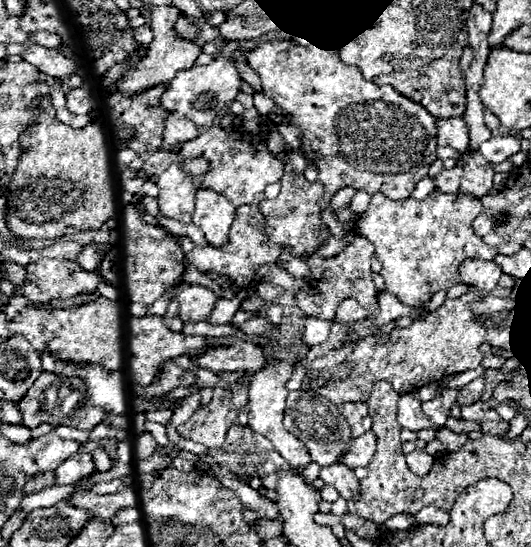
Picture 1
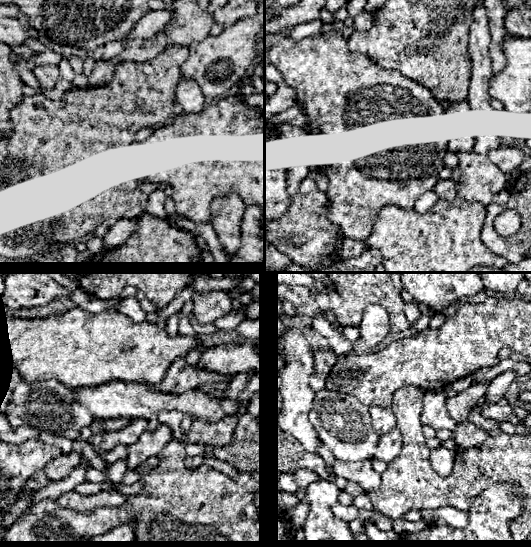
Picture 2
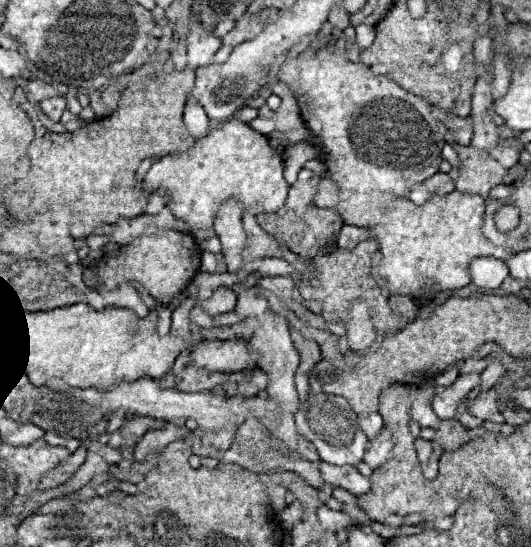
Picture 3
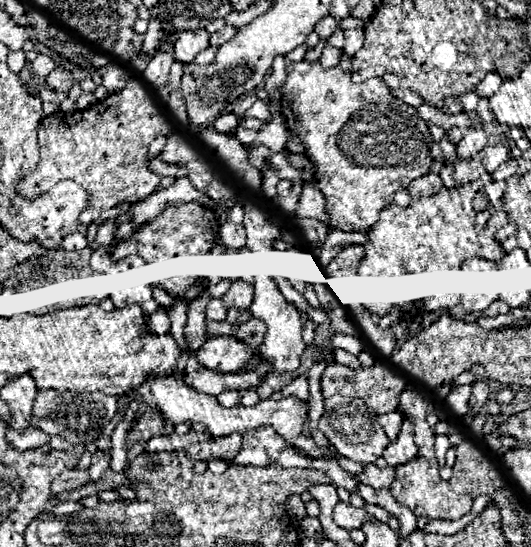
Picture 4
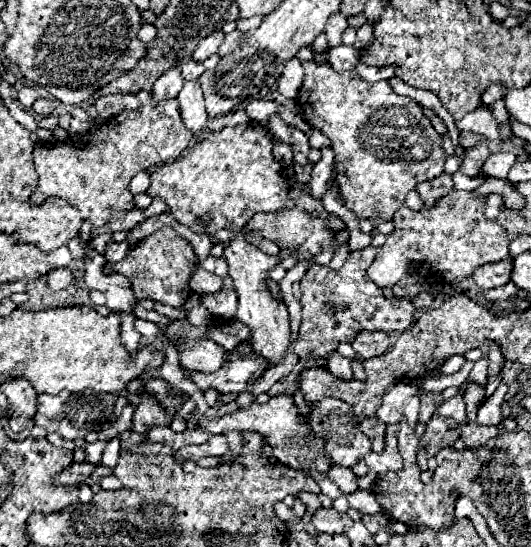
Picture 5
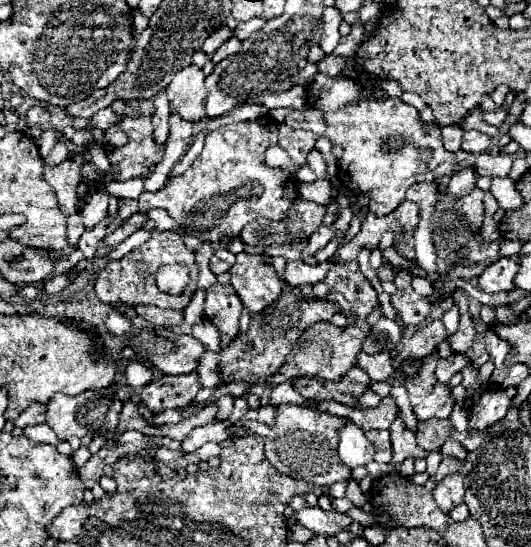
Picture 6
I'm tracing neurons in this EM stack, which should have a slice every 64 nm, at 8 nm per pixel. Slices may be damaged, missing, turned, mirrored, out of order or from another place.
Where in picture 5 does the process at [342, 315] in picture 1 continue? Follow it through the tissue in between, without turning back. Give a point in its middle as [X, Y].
[371, 345]

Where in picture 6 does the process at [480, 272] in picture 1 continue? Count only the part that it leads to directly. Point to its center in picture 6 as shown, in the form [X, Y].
[500, 278]

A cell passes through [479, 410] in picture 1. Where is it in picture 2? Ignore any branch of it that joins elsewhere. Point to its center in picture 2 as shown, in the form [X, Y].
[501, 411]

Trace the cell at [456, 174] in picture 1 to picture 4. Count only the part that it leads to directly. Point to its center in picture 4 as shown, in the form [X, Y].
[431, 184]

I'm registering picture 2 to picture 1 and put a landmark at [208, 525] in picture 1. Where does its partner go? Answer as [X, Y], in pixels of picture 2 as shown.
[217, 521]

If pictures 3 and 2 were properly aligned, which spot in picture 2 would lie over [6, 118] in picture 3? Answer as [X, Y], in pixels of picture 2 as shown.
[0, 85]

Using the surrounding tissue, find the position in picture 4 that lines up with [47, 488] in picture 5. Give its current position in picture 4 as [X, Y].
[52, 494]

